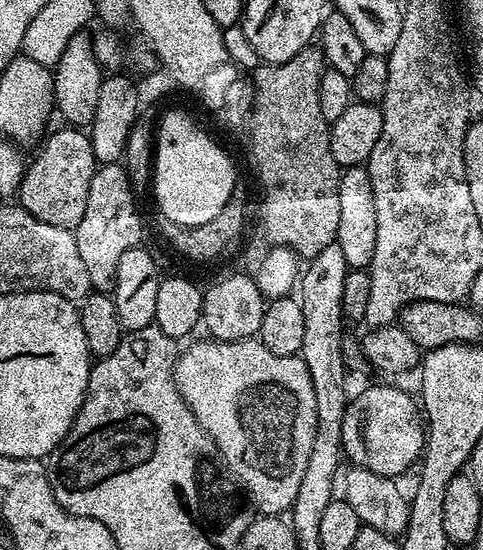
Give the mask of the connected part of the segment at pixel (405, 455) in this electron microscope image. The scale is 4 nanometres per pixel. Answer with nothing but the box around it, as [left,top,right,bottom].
[342,384,427,478]

